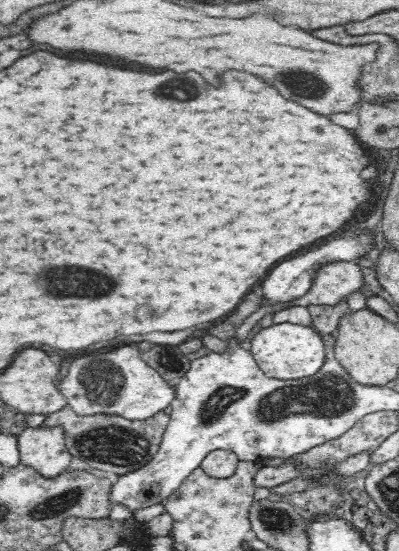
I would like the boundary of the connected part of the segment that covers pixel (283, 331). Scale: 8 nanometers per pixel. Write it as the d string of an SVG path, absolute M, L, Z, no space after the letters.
M281 322L262 328L252 338L250 351L260 369L271 378L279 380L293 380L313 376L323 365L326 359L321 335L315 333L308 326Z

